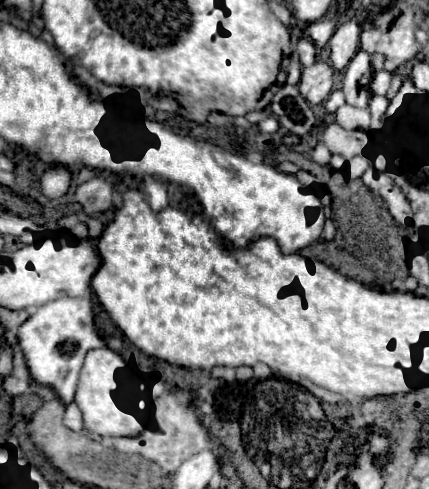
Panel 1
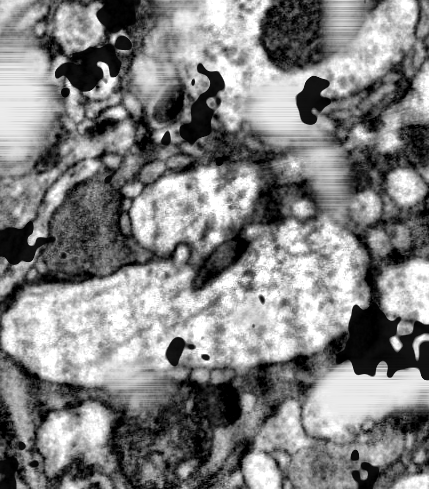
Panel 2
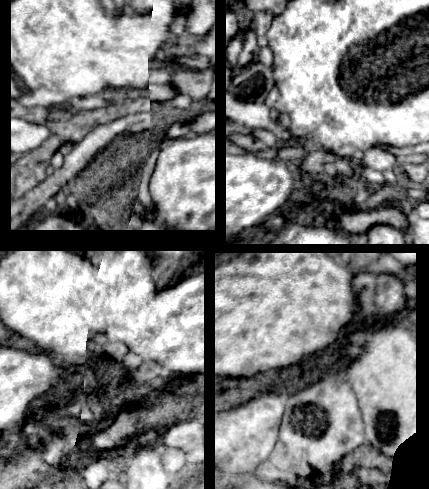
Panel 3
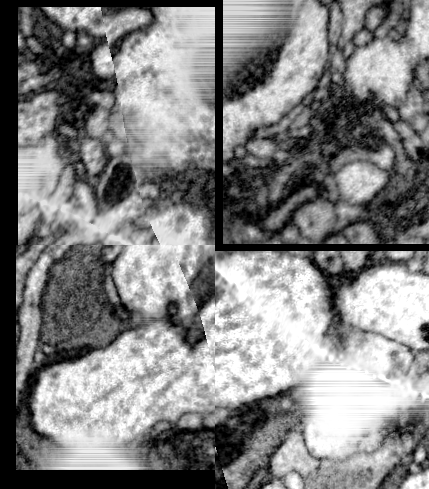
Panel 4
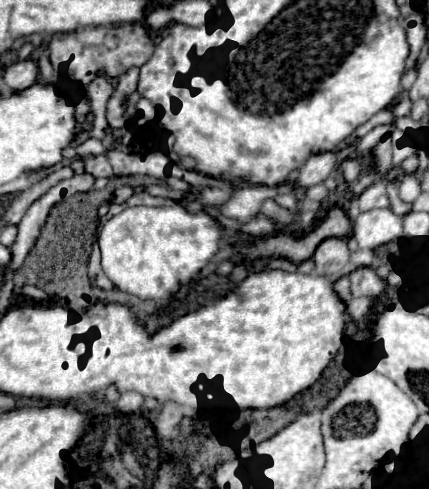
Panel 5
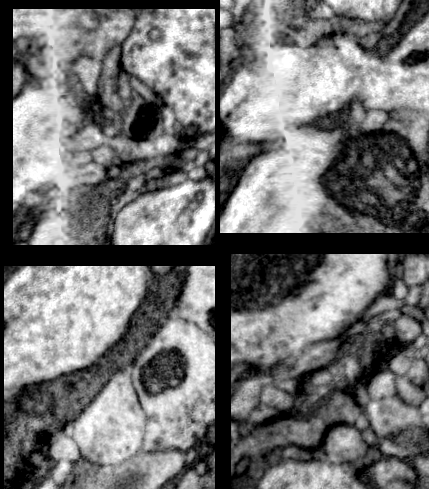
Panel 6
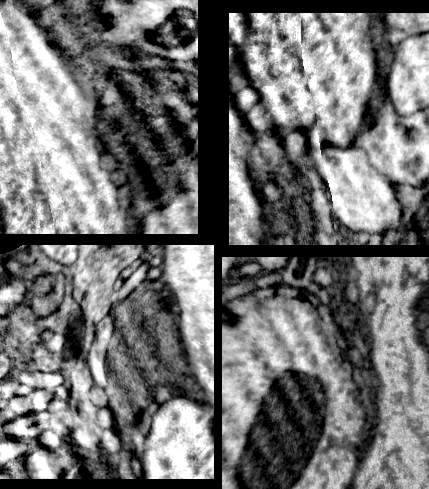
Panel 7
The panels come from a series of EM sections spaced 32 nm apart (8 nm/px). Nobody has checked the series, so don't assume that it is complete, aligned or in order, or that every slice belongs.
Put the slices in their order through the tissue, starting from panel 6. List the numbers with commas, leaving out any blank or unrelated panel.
6, 5, 3, 4, 2, 1, 7

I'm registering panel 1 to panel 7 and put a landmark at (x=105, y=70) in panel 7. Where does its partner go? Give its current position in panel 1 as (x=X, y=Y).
(x=338, y=422)

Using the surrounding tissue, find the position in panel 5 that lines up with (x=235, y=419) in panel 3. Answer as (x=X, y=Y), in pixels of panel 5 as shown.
(x=274, y=447)

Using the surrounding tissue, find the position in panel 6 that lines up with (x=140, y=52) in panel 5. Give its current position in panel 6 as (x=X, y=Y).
(x=121, y=27)

